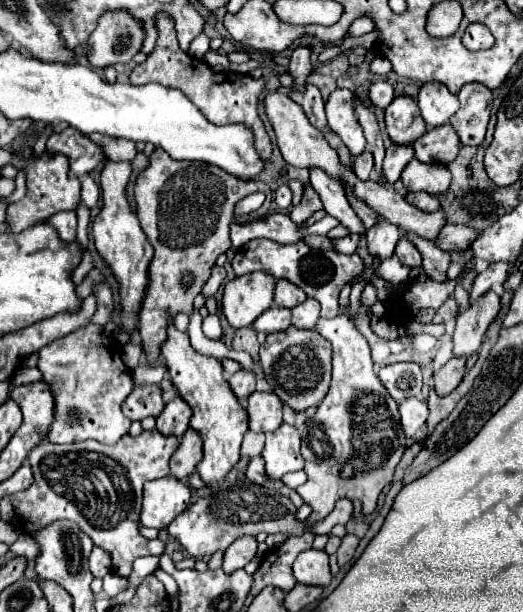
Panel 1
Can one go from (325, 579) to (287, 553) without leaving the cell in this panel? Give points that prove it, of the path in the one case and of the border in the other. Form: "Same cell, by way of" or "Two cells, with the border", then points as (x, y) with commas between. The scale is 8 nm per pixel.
Two cells, with the border (297, 584), (297, 580), (295, 579), (295, 576), (292, 572), (293, 563), (295, 562), (295, 559), (297, 559), (297, 557), (303, 551), (312, 548)

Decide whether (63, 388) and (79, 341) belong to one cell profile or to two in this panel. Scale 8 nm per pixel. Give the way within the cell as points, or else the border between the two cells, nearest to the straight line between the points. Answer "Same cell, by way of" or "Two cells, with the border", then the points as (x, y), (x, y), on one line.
Same cell, by way of (77, 367)

